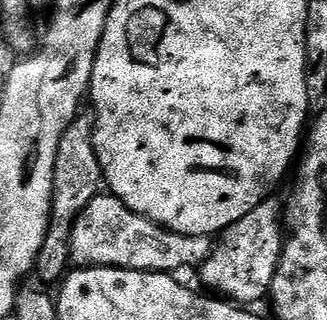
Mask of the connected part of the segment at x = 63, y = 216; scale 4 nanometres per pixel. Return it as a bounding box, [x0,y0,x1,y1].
[34,113,104,283]

